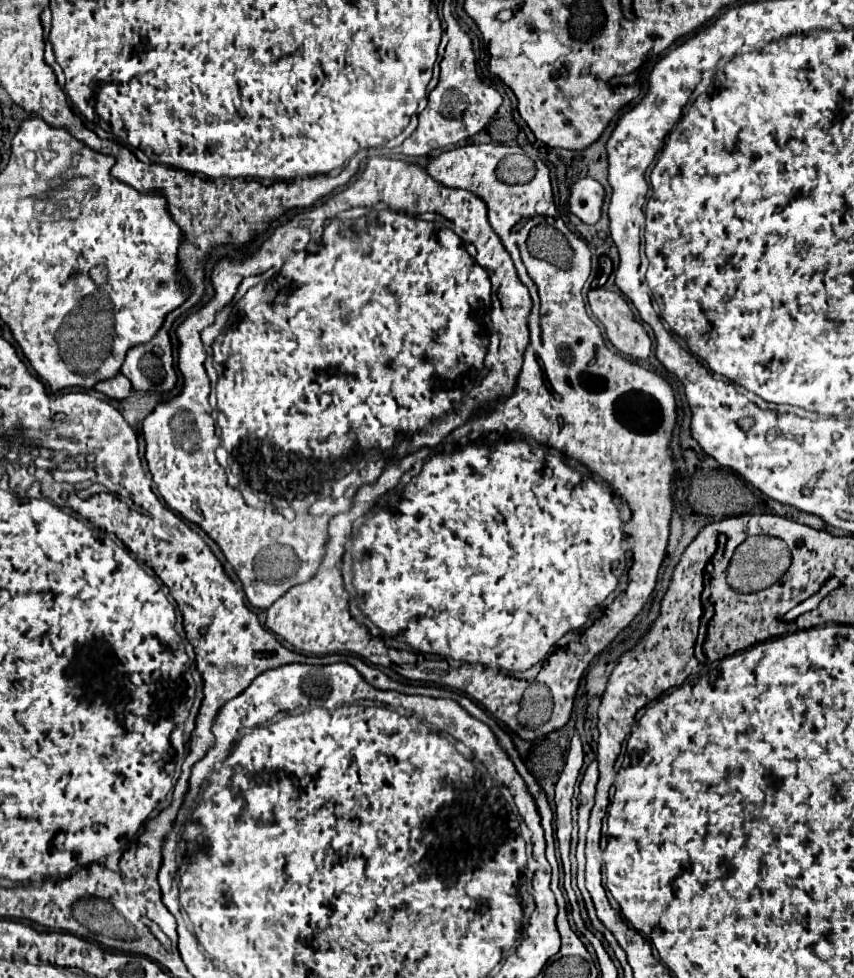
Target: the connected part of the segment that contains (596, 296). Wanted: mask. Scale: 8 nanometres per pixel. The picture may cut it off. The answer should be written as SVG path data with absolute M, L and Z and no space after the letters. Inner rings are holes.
M604 287L592 289L588 293L588 303L594 317L604 325L608 339L620 353L634 359L648 359L652 341L620 293Z

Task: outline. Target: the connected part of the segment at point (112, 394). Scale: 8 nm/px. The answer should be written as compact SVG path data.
M118 373L116 377L112 377L108 381L98 381L94 385L94 389L100 391L100 393L104 393L110 399L126 399L128 393L130 393L130 389L132 389L132 383L122 373Z

